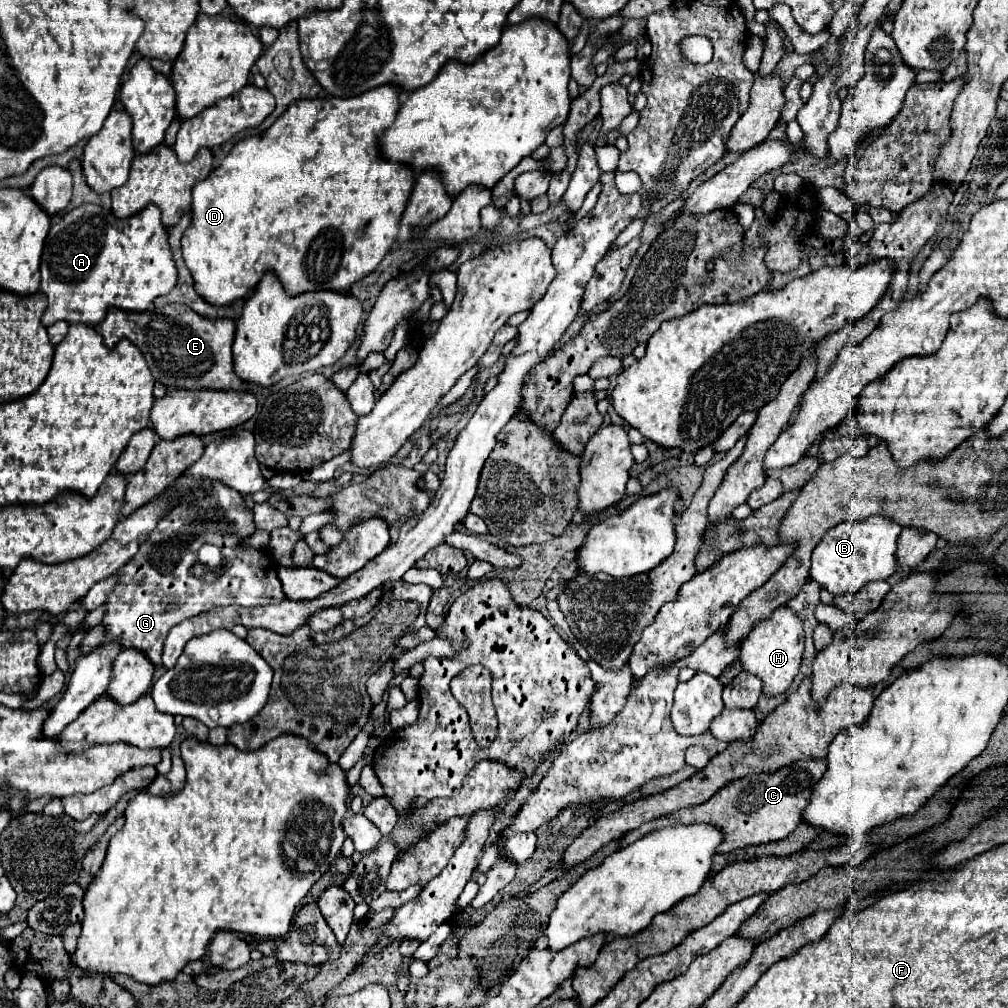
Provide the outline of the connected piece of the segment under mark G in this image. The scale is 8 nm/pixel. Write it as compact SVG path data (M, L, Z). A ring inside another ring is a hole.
M222 483L214 485L212 495L202 501L196 501L196 505L192 501L190 501L190 505L188 503L178 505L168 517L164 517L158 523L158 527L150 533L150 537L140 545L138 553L120 569L122 579L120 579L118 587L108 595L108 599L106 599L108 613L102 619L102 623L106 625L106 641L120 639L122 647L136 647L136 649L144 651L154 665L162 665L164 639L166 639L168 631L174 625L182 623L184 619L190 619L198 613L210 611L214 607L224 607L224 605L252 607L252 605L286 601L282 585L276 575L278 563L272 557L264 555L260 549L240 549L238 547L238 543L244 537L252 535L254 531L256 529L254 529L254 521L252 521L252 511L246 507L242 495ZM204 543L218 545L222 549L222 557L226 561L226 563L222 563L224 573L214 583L202 583L204 571L202 571L202 563L196 557L196 551Z

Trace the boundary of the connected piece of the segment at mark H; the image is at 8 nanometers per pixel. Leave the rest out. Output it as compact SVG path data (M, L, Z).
M782 605L778 607L768 619L758 621L754 629L748 633L748 637L742 641L740 649L740 661L742 667L750 673L756 673L764 681L764 693L766 695L778 695L788 689L792 679L798 675L802 651L804 651L804 627L800 617L794 609Z

